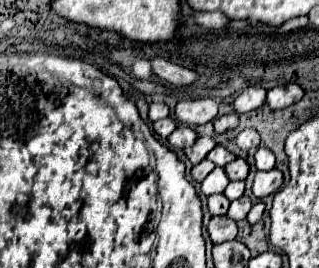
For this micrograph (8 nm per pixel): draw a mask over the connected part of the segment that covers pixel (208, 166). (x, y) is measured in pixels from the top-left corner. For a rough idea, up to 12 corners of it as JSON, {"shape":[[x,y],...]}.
{"shape":[[204,159],[192,167],[190,175],[194,181],[202,181],[216,167]]}

